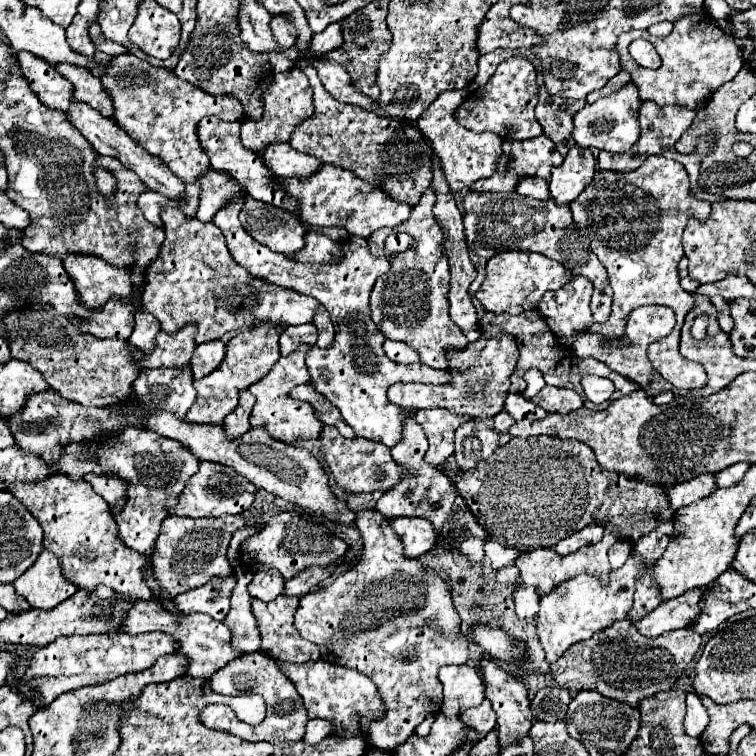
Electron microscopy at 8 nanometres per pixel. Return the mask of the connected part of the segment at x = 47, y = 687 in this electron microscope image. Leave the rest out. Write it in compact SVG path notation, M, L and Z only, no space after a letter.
M104 633L104 635L72 635L60 637L48 647L42 647L32 657L32 663L26 671L22 685L22 695L30 697L32 689L38 689L44 703L50 705L58 695L66 691L80 689L84 685L98 685L110 679L116 679L126 673L136 673L152 667L160 655L176 653L176 639L166 633L146 633L146 635L128 635L128 633Z

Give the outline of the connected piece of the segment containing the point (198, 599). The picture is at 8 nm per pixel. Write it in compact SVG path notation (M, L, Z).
M234 577L212 579L200 589L186 591L174 599L182 613L206 613L216 621L222 621L230 609L230 595L234 589Z

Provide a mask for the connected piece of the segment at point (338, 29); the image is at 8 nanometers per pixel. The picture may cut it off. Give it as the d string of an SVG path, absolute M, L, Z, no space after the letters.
M342 21L328 25L328 27L326 27L324 31L320 31L320 33L314 33L310 49L312 49L314 55L324 55L324 53L340 47L340 43L344 43L344 41L342 41Z

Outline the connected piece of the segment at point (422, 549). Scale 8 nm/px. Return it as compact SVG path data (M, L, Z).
M398 517L398 519L392 519L390 525L402 539L406 555L412 559L422 557L436 547L436 529L426 519Z

